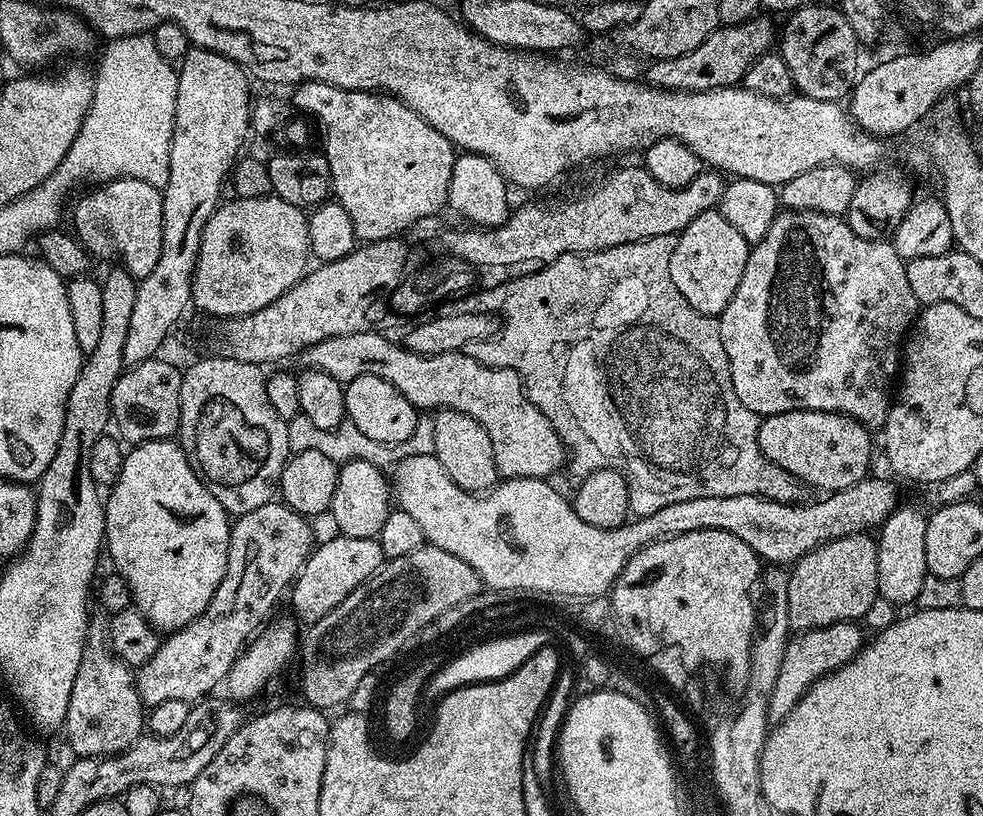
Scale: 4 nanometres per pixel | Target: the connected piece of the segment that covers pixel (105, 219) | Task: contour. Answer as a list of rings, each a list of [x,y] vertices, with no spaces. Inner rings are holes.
[[[138,178],[110,180],[106,184],[93,187],[89,196],[84,196],[76,205],[71,205],[72,224],[75,235],[88,242],[92,235],[100,236],[109,232],[116,248],[120,251],[119,263],[125,272],[137,281],[146,278],[162,254],[162,198],[161,189],[150,186]]]

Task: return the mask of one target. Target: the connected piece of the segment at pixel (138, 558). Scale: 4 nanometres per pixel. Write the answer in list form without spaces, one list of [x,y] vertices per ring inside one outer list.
[[[175,439],[151,440],[145,444],[135,445],[125,455],[122,474],[118,474],[118,482],[111,485],[109,494],[104,500],[104,538],[106,541],[106,552],[112,555],[112,564],[115,571],[128,584],[128,589],[132,595],[132,602],[137,612],[140,612],[148,619],[149,624],[158,629],[161,633],[171,634],[180,628],[185,628],[214,598],[214,590],[218,590],[218,582],[222,582],[222,574],[226,574],[226,558],[228,557],[228,530],[230,527],[229,513],[224,511],[224,507],[210,494],[210,490],[200,479],[200,473],[190,463],[190,457],[183,447]]]

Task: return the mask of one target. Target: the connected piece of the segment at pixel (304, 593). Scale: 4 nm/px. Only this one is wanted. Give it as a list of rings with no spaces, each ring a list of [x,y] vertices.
[[[339,534],[333,535],[333,540],[328,540],[325,544],[317,543],[308,556],[308,561],[300,567],[300,573],[290,585],[290,596],[292,592],[292,608],[296,611],[296,616],[303,622],[321,620],[338,602],[342,602],[355,588],[362,582],[369,580],[372,575],[380,569],[380,565],[385,563],[384,551],[380,548],[379,539],[373,538],[350,538]]]

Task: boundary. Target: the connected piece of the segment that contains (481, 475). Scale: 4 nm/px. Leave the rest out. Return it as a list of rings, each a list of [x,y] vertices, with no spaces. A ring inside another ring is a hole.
[[[449,408],[439,409],[431,417],[432,426],[432,451],[442,462],[442,470],[454,478],[462,490],[483,494],[496,487],[498,483],[498,473],[494,462],[494,446],[490,442],[490,434],[474,418],[462,414],[458,410]]]

